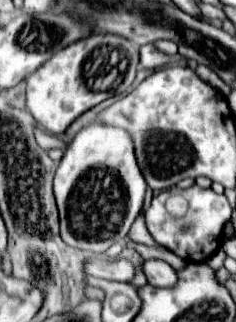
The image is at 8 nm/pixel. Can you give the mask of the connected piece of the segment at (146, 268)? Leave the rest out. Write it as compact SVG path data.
M151 259L144 261L142 270L148 277L148 284L154 287L174 287L178 275L166 261Z

